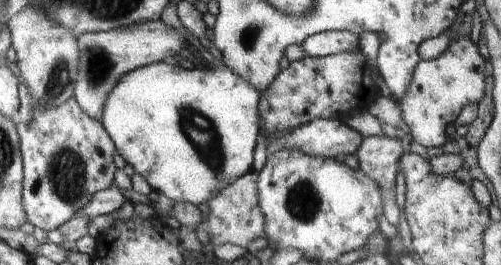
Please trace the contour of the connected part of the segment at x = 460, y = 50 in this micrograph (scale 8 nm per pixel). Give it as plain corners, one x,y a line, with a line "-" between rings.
461,36
449,42
449,48
435,60
420,60
413,70
411,84
403,100
399,100
399,108
403,114
403,122
407,124
417,146
423,151
426,148
439,148
448,142
445,130
449,124
456,124
465,104
479,104
485,95
485,60
479,52
477,44
470,37

